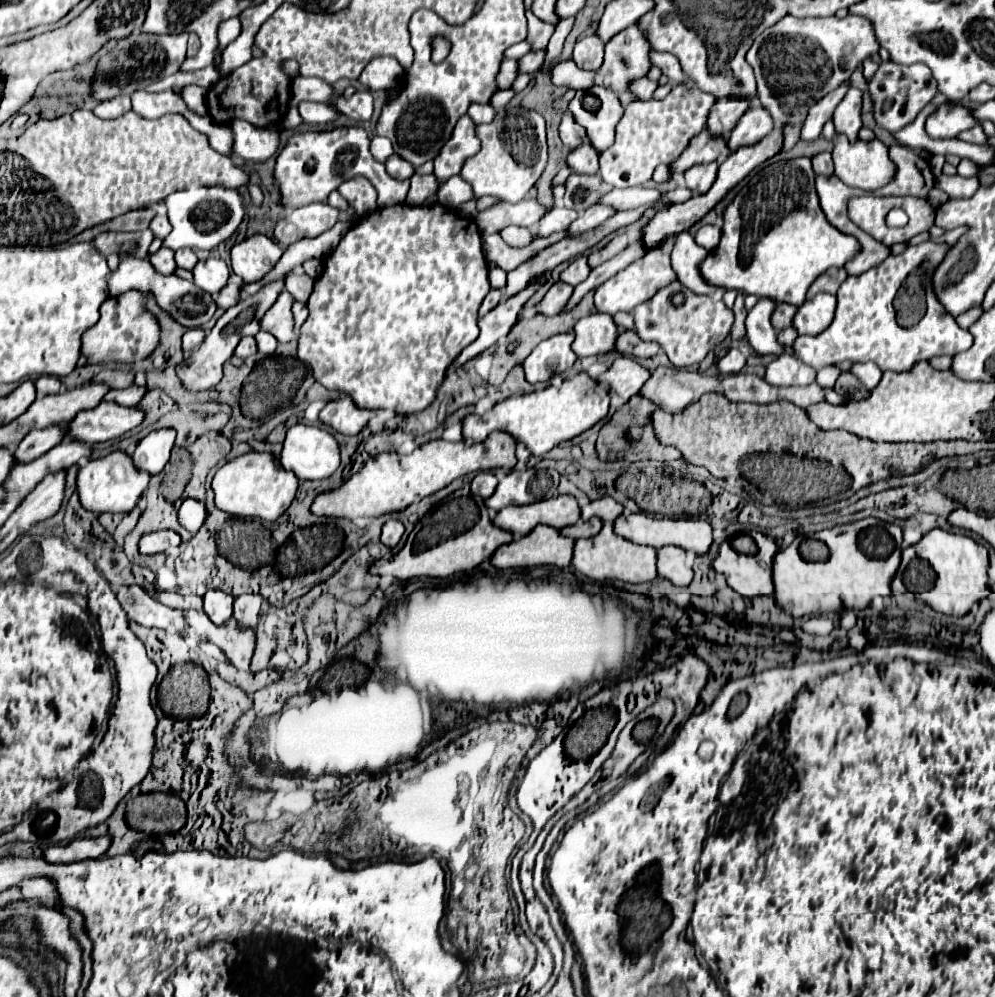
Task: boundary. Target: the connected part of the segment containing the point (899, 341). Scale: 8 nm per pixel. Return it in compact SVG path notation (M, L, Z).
M923 242L917 246L909 246L905 252L897 256L889 256L879 266L867 270L859 276L849 276L837 292L837 312L831 326L819 336L797 336L793 342L793 352L799 360L821 370L829 364L839 362L869 362L873 360L881 370L909 370L919 360L929 360L939 354L959 354L973 344L973 336L969 330L957 326L955 318L937 302L935 292L927 304L925 316L911 328L901 328L895 318L893 298L907 278L907 274L917 268L925 258L931 262L941 262L947 254L945 244Z

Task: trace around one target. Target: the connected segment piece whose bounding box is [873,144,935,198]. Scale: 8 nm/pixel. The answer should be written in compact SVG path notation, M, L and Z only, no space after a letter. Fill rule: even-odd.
M895 144L891 146L891 160L897 164L895 180L881 190L875 190L877 196L917 196L927 198L935 186L935 176L927 160L923 160L915 150Z

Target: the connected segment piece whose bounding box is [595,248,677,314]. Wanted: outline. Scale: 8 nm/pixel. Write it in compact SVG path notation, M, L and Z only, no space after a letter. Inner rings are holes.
M663 248L649 250L643 258L629 264L625 270L621 270L619 274L615 274L613 278L609 278L605 284L601 284L597 288L595 308L597 308L597 312L607 312L607 314L617 314L619 310L631 312L641 302L653 298L653 294L657 294L657 290L669 286L669 282L675 282L675 280L677 280L677 274L673 274L673 268L669 262L669 252Z

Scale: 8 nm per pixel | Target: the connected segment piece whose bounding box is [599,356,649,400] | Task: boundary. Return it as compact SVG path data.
M621 356L609 366L607 372L599 376L599 382L615 390L623 400L629 400L633 394L641 390L647 378L649 378L649 370L639 366L635 360Z

